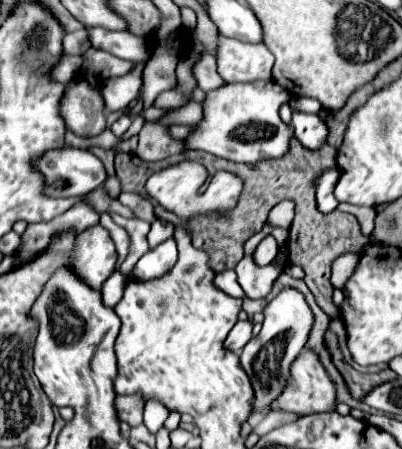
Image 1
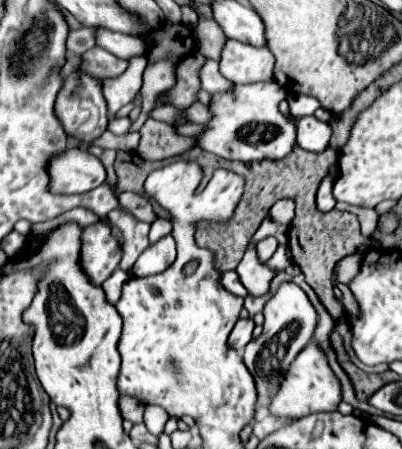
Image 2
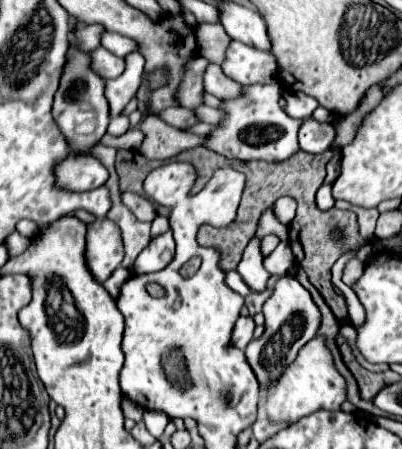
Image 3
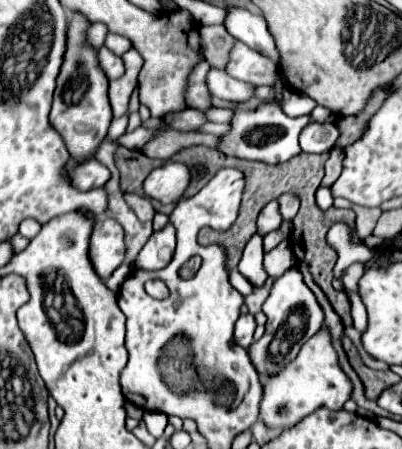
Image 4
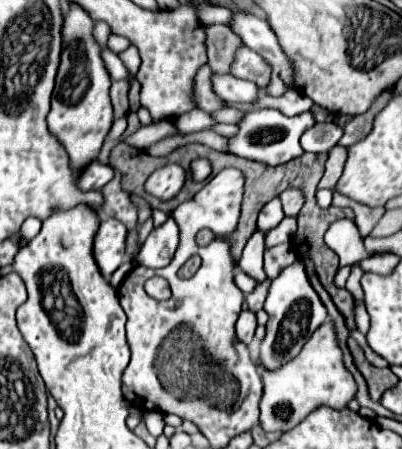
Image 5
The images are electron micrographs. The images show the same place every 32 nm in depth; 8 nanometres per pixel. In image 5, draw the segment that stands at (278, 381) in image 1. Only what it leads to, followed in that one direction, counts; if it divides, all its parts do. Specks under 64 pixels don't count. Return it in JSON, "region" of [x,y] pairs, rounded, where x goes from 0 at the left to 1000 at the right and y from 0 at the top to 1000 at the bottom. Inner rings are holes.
{"region":[[[736,579],[692,619],[677,624],[667,664],[657,673],[657,690],[672,708],[662,722],[662,748],[647,766],[637,806],[667,824],[687,824],[701,811],[711,811],[716,802],[726,802],[731,793],[741,793],[741,784],[766,762],[776,739],[811,713],[811,686],[801,682],[791,655],[776,646],[776,637],[766,633],[751,579]]]}

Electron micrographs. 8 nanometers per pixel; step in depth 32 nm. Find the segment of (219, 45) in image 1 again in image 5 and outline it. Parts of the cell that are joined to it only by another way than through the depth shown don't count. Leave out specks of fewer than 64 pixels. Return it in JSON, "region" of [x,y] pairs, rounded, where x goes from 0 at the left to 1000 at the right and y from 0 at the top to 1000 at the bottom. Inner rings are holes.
{"region":[[[597,102],[582,120],[572,165],[602,178],[622,178],[637,192],[657,196],[672,183],[677,156],[667,151],[667,138],[657,138],[637,116],[627,116],[617,102]]]}

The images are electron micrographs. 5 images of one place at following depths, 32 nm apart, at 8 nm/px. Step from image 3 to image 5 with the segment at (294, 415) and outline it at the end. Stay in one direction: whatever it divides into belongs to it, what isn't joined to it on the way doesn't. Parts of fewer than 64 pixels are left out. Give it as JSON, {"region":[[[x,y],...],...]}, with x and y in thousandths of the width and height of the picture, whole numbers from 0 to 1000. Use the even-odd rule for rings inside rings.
{"region":[[[806,717],[756,766],[746,788],[692,824],[647,824],[657,882],[647,895],[647,944],[662,962],[711,962],[746,944],[791,904],[831,913],[861,909],[886,878],[886,855],[851,811],[851,784],[821,717]]]}

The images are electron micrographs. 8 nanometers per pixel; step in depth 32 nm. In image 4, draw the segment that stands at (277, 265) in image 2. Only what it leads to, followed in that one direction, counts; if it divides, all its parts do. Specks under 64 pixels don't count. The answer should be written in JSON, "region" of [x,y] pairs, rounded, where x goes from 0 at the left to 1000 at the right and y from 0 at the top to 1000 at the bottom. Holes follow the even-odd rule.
{"region":[[[697,539],[677,561],[657,566],[657,601],[682,619],[701,615],[731,588],[731,561],[716,539]]]}

